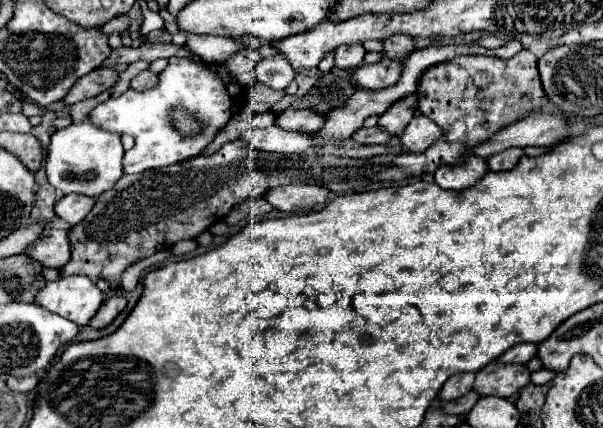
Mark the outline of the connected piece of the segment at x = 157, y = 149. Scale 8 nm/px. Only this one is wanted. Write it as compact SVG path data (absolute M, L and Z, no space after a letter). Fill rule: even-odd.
M170 58L168 66L158 74L158 84L154 88L144 92L128 90L120 98L112 98L104 104L98 104L92 110L92 120L94 124L110 132L134 136L136 144L132 150L124 154L122 168L126 174L140 174L144 170L162 168L198 156L236 114L236 98L240 96L240 92L242 86L228 70L226 62L208 64L190 58ZM172 106L182 106L204 124L204 130L198 136L176 136L174 150L172 150L172 128L168 128L168 112L172 110Z

